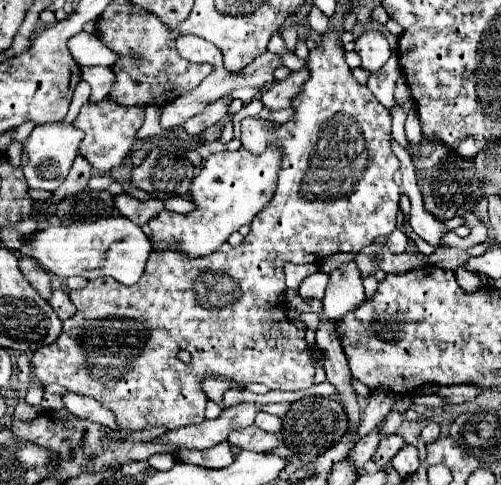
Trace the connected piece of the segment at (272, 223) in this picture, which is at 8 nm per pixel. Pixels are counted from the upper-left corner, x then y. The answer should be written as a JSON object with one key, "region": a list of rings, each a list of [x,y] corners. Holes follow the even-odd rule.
{"region":[[[329,28],[325,34],[321,34],[321,46],[315,46],[309,56],[307,56],[307,64],[311,70],[311,78],[303,84],[301,92],[291,100],[291,110],[293,110],[293,118],[285,124],[267,124],[269,120],[263,118],[245,118],[241,120],[241,142],[243,148],[249,150],[251,154],[261,154],[265,148],[275,146],[279,148],[281,154],[281,170],[279,170],[279,182],[273,194],[273,200],[267,204],[267,208],[263,208],[263,212],[259,212],[259,216],[255,216],[255,220],[251,222],[251,232],[243,238],[243,242],[237,248],[227,248],[223,244],[223,248],[219,248],[219,252],[213,252],[207,258],[199,258],[199,260],[187,260],[187,256],[179,256],[179,252],[151,252],[145,272],[141,276],[141,280],[133,286],[125,286],[115,282],[113,278],[97,278],[87,282],[85,288],[81,290],[71,290],[69,298],[71,302],[77,306],[75,316],[67,318],[63,322],[63,330],[59,334],[59,338],[49,344],[49,346],[41,346],[39,350],[33,352],[31,358],[31,368],[33,368],[33,378],[47,386],[47,384],[59,384],[63,386],[67,392],[75,392],[75,394],[85,394],[95,398],[99,404],[103,404],[105,408],[109,408],[115,414],[117,426],[121,430],[145,430],[151,426],[165,426],[167,430],[175,430],[181,426],[189,426],[189,424],[201,424],[205,422],[205,406],[209,402],[205,390],[203,390],[203,380],[205,378],[227,378],[229,382],[233,382],[239,388],[245,388],[253,382],[265,384],[271,390],[285,390],[285,392],[297,392],[297,390],[307,390],[311,388],[313,376],[315,376],[315,366],[311,364],[309,356],[307,356],[307,342],[305,342],[305,332],[295,328],[291,324],[291,320],[287,320],[287,304],[279,298],[285,292],[285,274],[283,274],[283,266],[287,262],[291,264],[307,264],[307,262],[321,262],[323,258],[337,254],[337,252],[361,252],[365,246],[373,244],[375,238],[379,236],[389,236],[395,228],[395,218],[399,212],[399,196],[401,196],[401,188],[399,184],[393,182],[393,174],[399,170],[399,160],[391,150],[391,112],[377,102],[377,98],[373,96],[373,92],[369,88],[363,88],[351,74],[347,62],[345,62],[345,48],[343,42],[339,38],[341,34],[335,28]],[[177,350],[187,350],[191,354],[191,362],[185,364],[177,358]]]}

